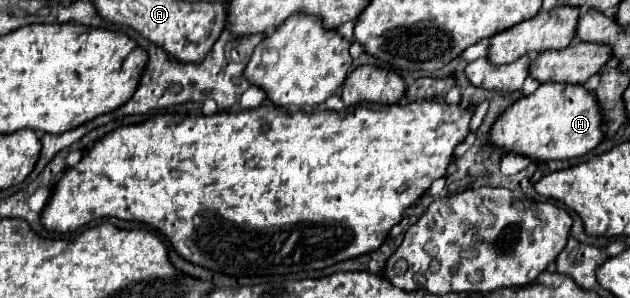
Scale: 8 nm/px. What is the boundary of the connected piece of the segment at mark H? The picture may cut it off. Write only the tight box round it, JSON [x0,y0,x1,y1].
[490,83,604,161]

